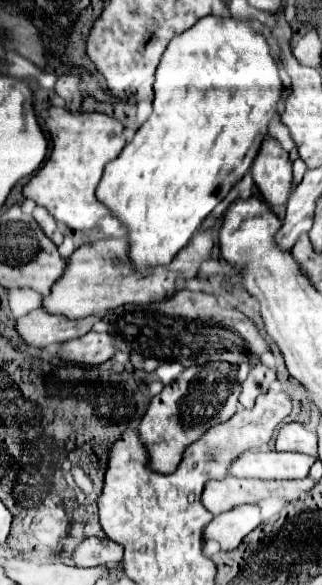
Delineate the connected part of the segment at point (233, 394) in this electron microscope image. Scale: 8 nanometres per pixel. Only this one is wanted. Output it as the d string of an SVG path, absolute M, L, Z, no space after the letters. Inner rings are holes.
M223 363L189 367L151 399L149 409L137 427L139 439L149 455L147 467L151 471L159 471L163 475L175 473L189 445L199 441L211 427L225 423L235 415L237 399L241 393L241 387L233 381L235 373L237 367L225 367Z

